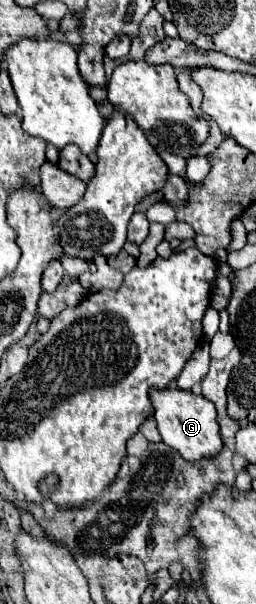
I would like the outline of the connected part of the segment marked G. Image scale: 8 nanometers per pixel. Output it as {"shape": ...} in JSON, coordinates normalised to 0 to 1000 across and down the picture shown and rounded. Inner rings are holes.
{"shape":[[[695,642],[594,646],[594,669],[602,669],[602,689],[641,735],[688,742],[719,762],[766,765],[859,752],[875,732],[859,722],[859,705],[844,699],[844,675],[797,656],[758,656],[750,649],[695,646]]]}

